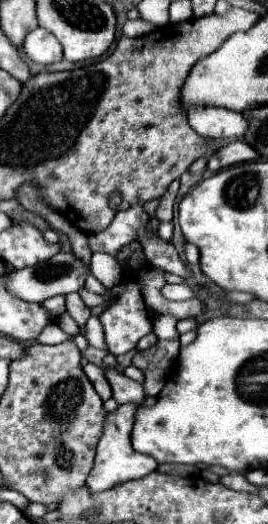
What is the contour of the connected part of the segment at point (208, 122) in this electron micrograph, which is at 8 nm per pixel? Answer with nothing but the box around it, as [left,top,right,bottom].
[188,108,248,140]

